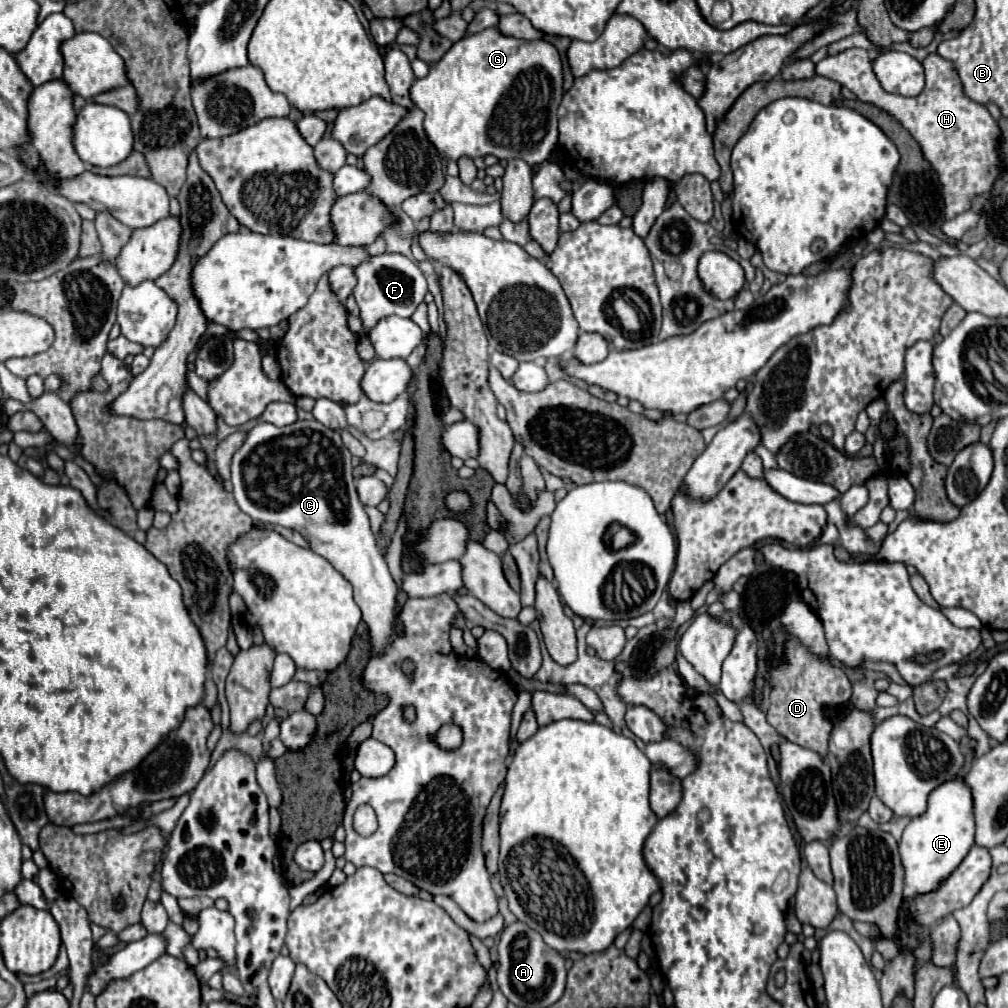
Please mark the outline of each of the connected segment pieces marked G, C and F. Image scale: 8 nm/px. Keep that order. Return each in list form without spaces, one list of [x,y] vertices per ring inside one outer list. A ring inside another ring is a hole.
[[[485,28],[483,32],[477,32],[477,34],[471,34],[471,36],[465,36],[461,38],[459,42],[455,42],[447,54],[435,62],[431,68],[429,68],[429,74],[425,78],[417,78],[409,90],[409,96],[413,100],[413,104],[417,108],[421,108],[425,112],[425,120],[423,120],[423,128],[425,128],[425,134],[429,138],[429,142],[435,146],[435,150],[439,152],[441,158],[447,158],[447,160],[459,160],[463,156],[467,158],[479,158],[479,156],[487,156],[487,154],[493,154],[497,156],[499,160],[511,160],[511,158],[521,158],[525,162],[529,162],[529,166],[537,166],[541,164],[545,158],[551,156],[555,144],[557,144],[557,106],[563,98],[563,74],[561,74],[561,58],[555,50],[555,46],[543,42],[543,40],[517,40],[517,38],[509,38],[509,36],[503,36],[497,28]]]
[[[261,420],[257,426],[247,430],[245,442],[231,458],[231,484],[235,502],[245,514],[249,514],[255,522],[285,526],[299,532],[309,542],[313,552],[327,558],[333,568],[343,574],[343,578],[353,586],[355,602],[363,612],[363,622],[369,626],[373,650],[381,652],[391,642],[395,618],[393,608],[399,590],[387,570],[383,550],[377,546],[369,528],[369,518],[363,510],[363,504],[357,498],[351,476],[351,452],[345,448],[341,434],[317,420],[297,420],[283,428]]]
[[[393,252],[369,256],[369,260],[355,266],[355,278],[357,286],[353,288],[353,296],[361,310],[361,322],[365,328],[393,314],[409,318],[415,312],[415,308],[423,302],[423,296],[427,292],[427,282],[419,266],[413,260],[405,258],[403,254],[393,254]]]

